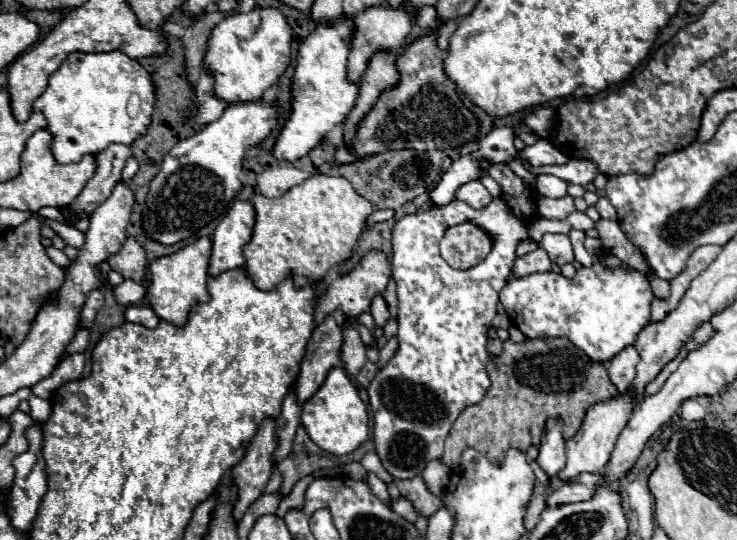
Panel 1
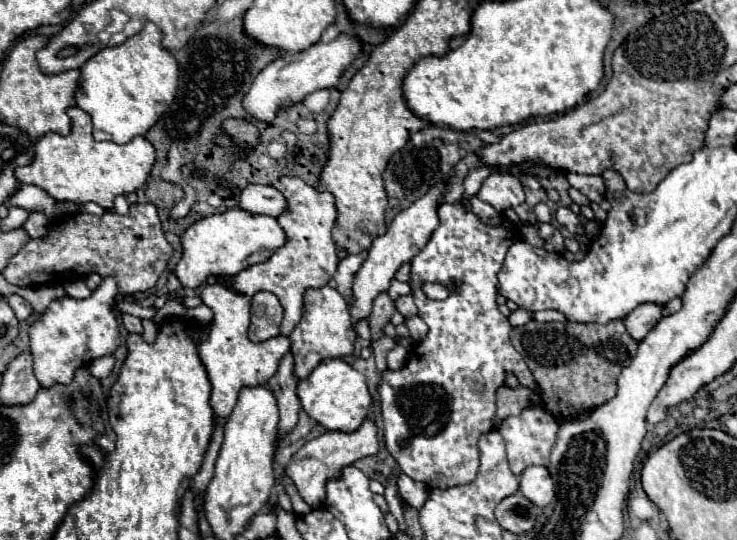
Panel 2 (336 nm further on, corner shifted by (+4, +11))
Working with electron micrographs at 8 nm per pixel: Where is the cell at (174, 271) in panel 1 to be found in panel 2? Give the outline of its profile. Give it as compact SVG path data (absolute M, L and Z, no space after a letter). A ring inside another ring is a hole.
M240 208L226 210L222 214L206 216L196 220L184 234L182 234L182 258L174 268L176 278L184 288L198 288L206 282L208 276L228 274L234 276L240 270L266 262L276 248L286 242L284 230L278 226L276 218L272 216L252 216Z

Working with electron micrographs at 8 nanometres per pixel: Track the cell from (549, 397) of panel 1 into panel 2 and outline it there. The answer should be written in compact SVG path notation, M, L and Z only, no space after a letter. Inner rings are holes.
M530 320L522 328L518 326L510 332L510 342L524 356L536 380L536 388L500 386L496 392L498 410L494 416L494 426L500 426L508 416L518 416L530 406L544 408L560 424L564 424L606 404L614 398L616 380L622 368L630 364L630 356L634 356L638 348L638 342L628 336L622 320L614 320L606 326Z

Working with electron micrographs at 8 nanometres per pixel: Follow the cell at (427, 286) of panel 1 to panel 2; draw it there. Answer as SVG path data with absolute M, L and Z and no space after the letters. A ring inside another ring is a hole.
M442 202L438 206L438 218L440 224L432 232L428 244L410 260L412 270L408 280L418 306L418 316L428 324L428 336L410 350L408 366L402 366L400 370L386 368L382 372L378 394L384 418L384 444L394 456L400 472L426 482L430 488L450 488L470 484L478 474L478 438L494 428L496 388L504 384L504 372L514 372L520 384L528 388L534 388L534 378L524 358L510 344L508 334L512 326L496 308L496 274L502 268L508 248L518 240L518 230L506 224L484 224L466 202ZM452 278L462 282L462 290L460 294L450 294L448 300L430 300L422 292L422 284L426 280L444 280L444 284L450 284Z

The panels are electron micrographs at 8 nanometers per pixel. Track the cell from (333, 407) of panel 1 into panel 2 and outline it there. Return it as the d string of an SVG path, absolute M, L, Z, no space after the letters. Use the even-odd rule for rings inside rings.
M340 358L322 360L308 378L298 382L298 398L302 402L304 412L314 418L326 430L338 432L354 432L366 420L368 408L372 404L372 396L366 388L366 378L350 364Z

